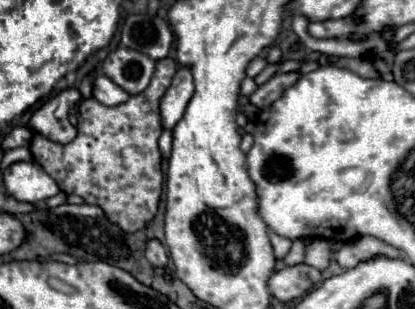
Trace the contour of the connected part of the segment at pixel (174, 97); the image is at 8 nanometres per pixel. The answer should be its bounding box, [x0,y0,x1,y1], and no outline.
[161,66,195,128]

